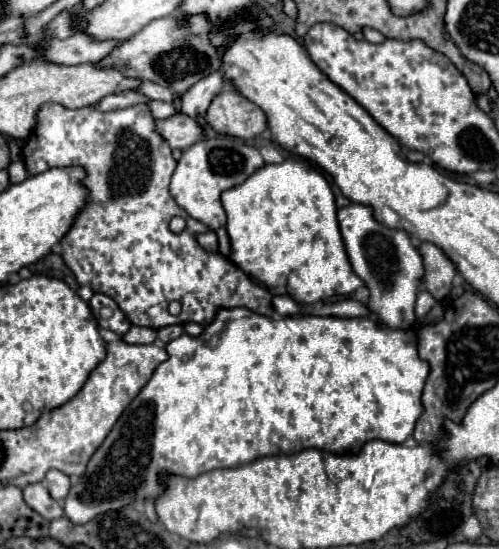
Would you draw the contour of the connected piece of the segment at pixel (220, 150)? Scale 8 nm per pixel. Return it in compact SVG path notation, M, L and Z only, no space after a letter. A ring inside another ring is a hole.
M234 137L202 139L182 151L182 157L170 181L170 193L174 201L192 219L216 231L218 227L226 225L226 213L220 203L220 193L240 185L242 181L246 181L246 177L250 177L250 173L254 173L254 169L260 169L262 165L264 165L264 159L260 157L260 151L252 145L246 145L240 139L234 139Z

